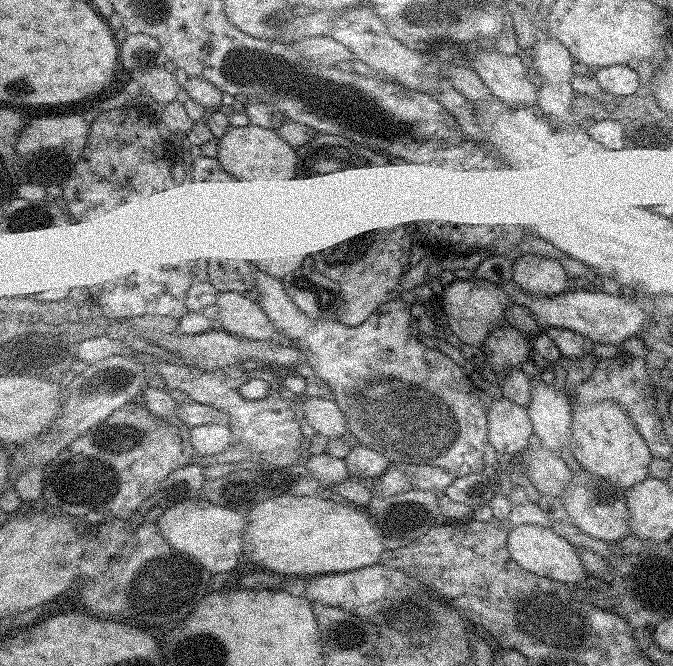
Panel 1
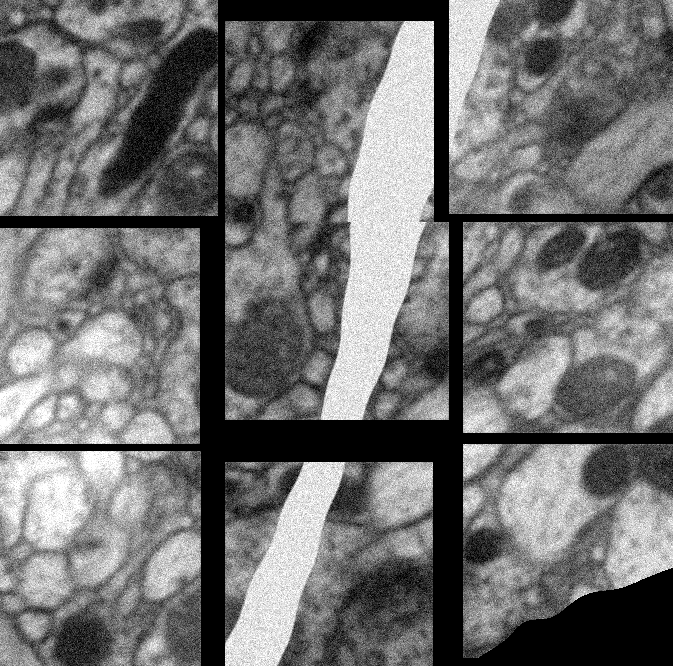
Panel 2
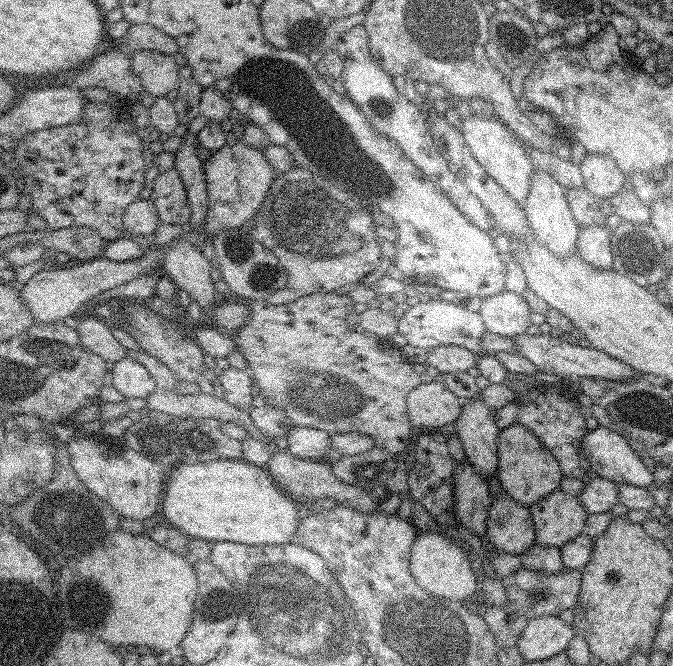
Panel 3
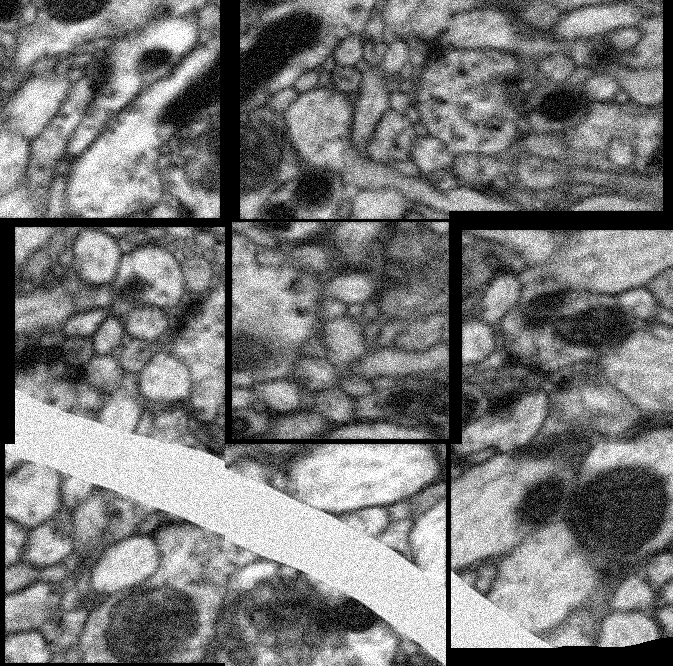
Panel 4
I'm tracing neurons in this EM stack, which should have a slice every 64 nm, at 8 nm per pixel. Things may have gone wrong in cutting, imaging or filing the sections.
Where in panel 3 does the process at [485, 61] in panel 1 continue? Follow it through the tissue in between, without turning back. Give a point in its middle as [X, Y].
[493, 146]

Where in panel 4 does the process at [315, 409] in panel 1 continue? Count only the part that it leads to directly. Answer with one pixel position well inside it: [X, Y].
[345, 344]

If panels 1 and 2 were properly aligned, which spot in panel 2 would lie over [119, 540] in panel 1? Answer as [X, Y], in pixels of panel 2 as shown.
[612, 323]

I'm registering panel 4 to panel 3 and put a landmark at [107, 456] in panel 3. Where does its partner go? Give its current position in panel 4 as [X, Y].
[510, 414]

